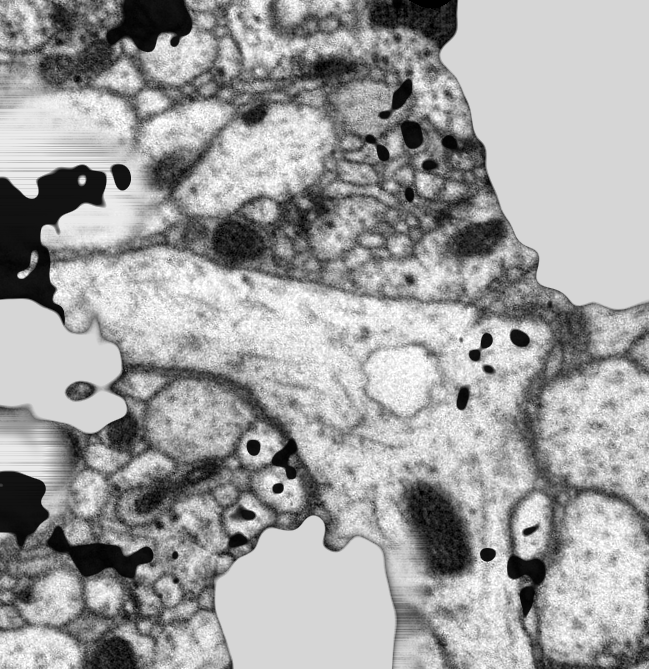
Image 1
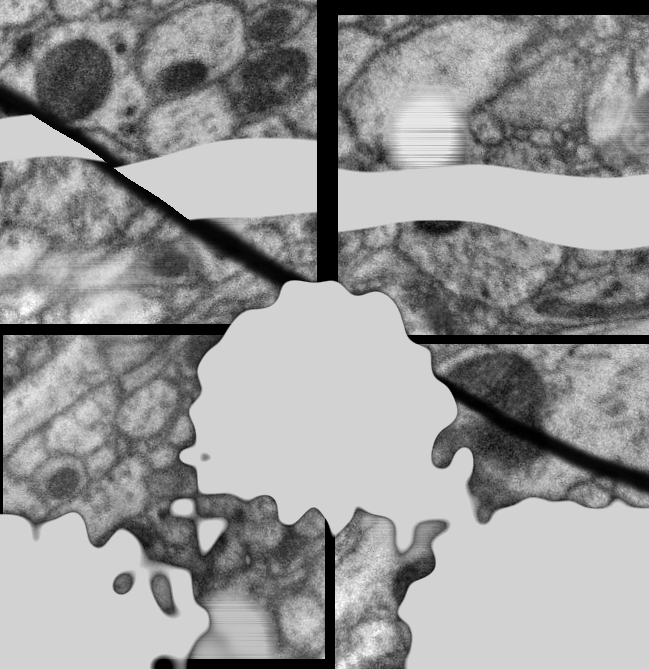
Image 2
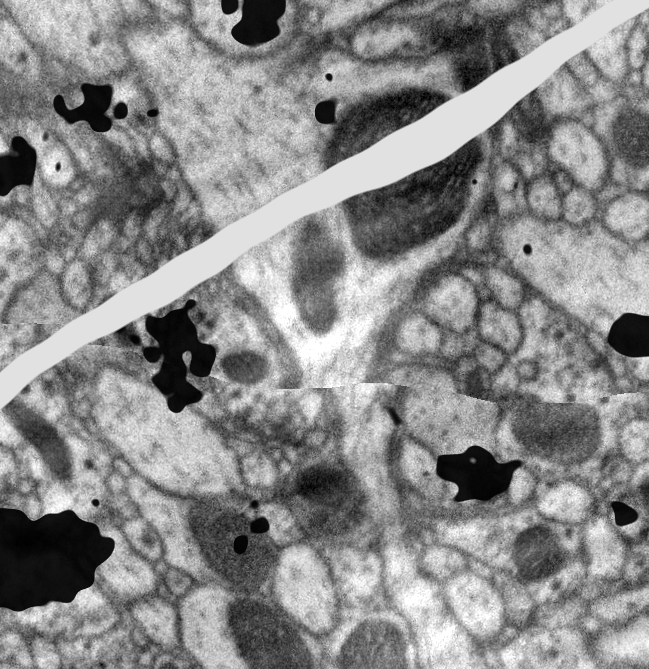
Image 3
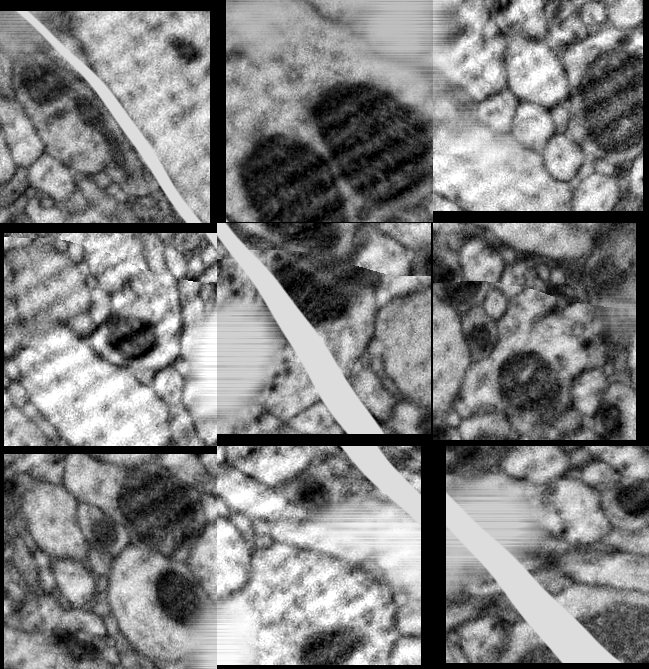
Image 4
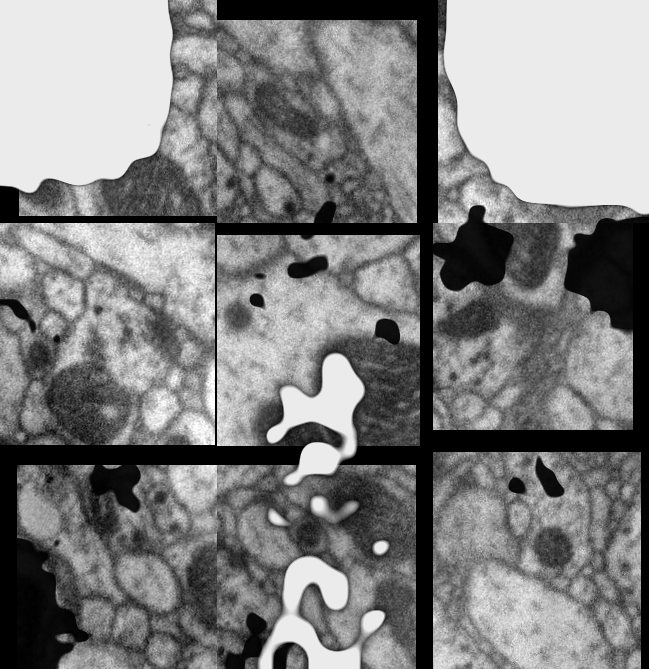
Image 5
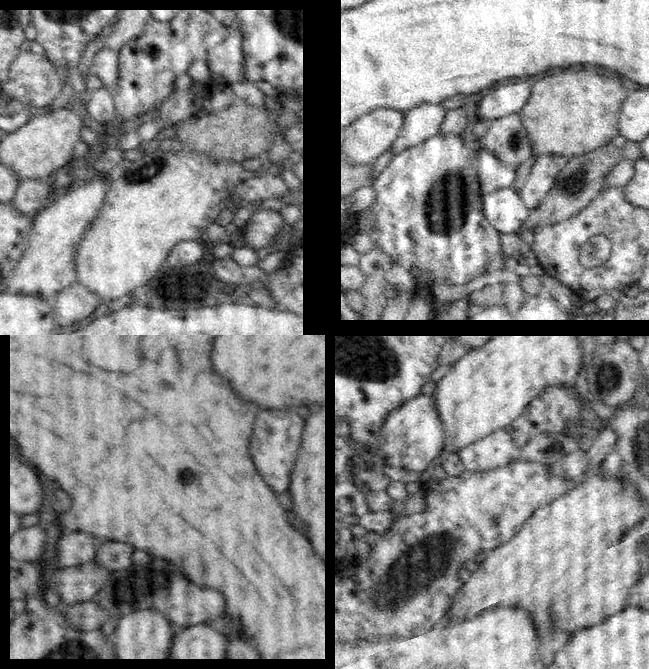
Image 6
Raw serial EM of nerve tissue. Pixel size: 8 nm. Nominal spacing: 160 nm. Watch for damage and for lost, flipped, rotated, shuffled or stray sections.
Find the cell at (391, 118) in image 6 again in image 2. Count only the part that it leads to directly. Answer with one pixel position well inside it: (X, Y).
(125, 314)

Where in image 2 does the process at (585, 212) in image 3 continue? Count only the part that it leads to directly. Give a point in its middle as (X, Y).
(376, 639)

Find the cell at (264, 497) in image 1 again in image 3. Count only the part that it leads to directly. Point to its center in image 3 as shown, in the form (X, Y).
(452, 303)

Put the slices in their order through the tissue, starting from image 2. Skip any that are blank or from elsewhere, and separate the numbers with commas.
2, 4, 5, 3, 1, 6

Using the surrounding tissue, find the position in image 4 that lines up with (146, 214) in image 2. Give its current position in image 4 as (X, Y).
(294, 560)

